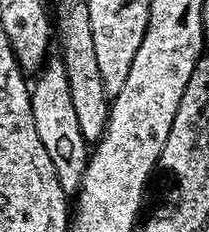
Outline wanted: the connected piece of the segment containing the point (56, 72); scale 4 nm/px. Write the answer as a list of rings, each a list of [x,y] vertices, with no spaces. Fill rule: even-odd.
[[[51,60],[34,75],[34,78],[29,86],[33,124],[37,124],[37,136],[41,136],[45,152],[49,152],[49,160],[53,160],[53,169],[57,171],[57,180],[61,180],[61,188],[71,196],[78,191],[81,176],[87,167],[89,143],[85,136],[81,136],[81,128],[77,124],[77,111],[73,108],[73,99],[69,92],[69,76],[62,61]]]

